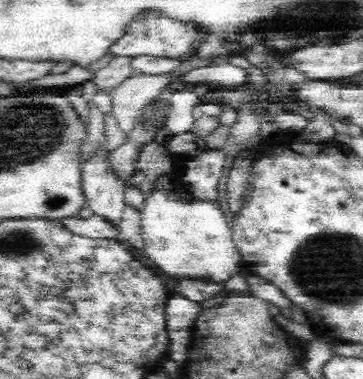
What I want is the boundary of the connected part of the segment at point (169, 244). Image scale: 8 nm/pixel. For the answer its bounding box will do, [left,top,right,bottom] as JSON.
[140,175,242,284]

